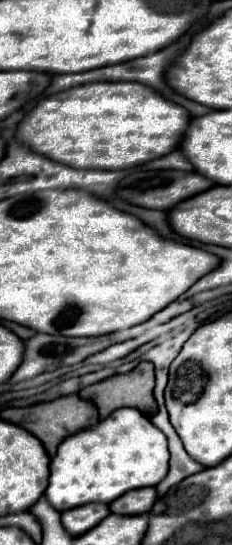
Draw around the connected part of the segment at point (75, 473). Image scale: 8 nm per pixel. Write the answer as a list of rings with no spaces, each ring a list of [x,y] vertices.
[[[123,407],[95,427],[67,437],[57,447],[45,497],[57,511],[87,503],[111,503],[131,489],[155,487],[167,475],[167,469],[167,437],[143,413]]]

